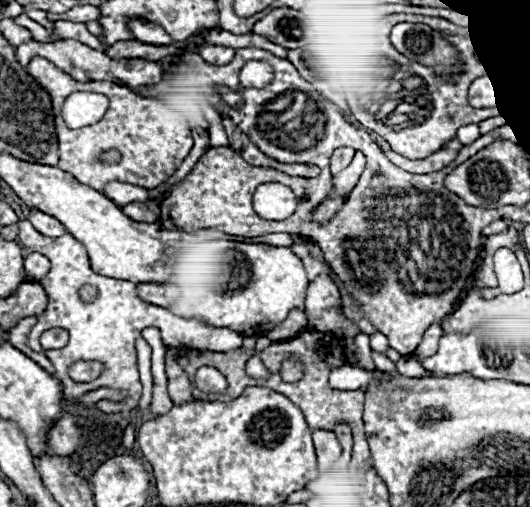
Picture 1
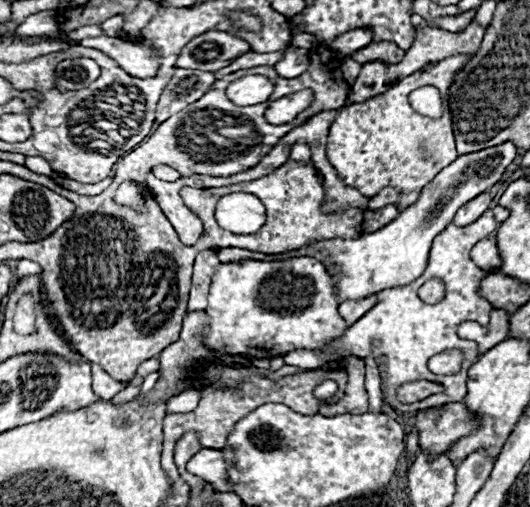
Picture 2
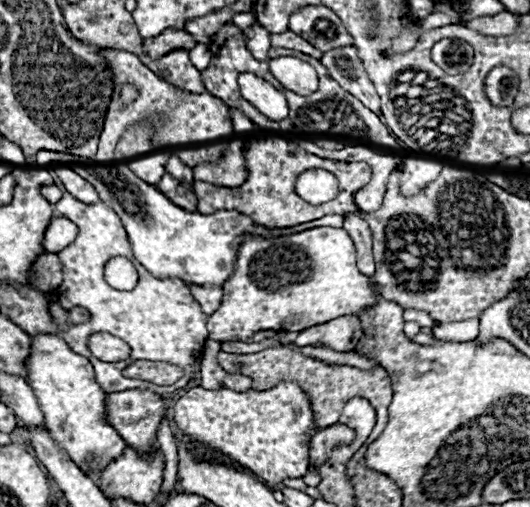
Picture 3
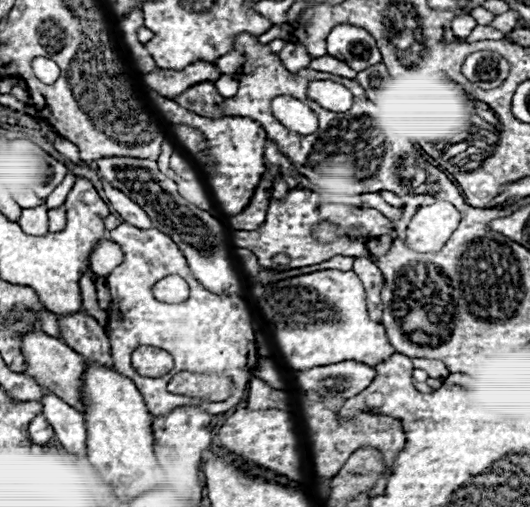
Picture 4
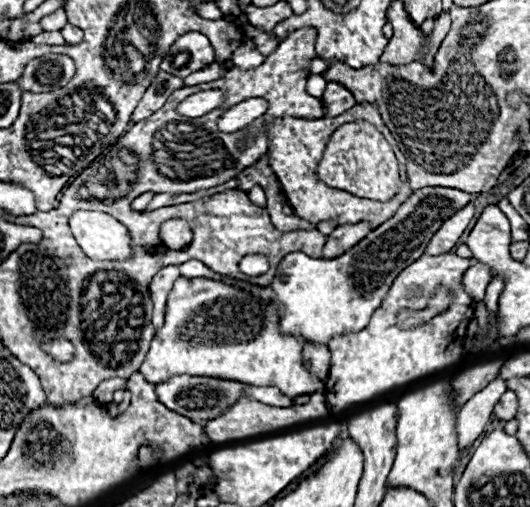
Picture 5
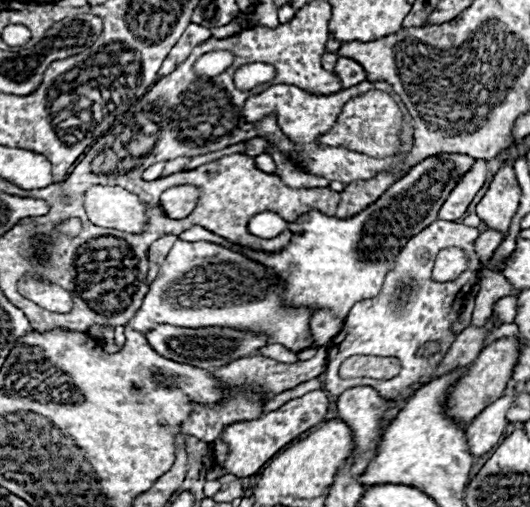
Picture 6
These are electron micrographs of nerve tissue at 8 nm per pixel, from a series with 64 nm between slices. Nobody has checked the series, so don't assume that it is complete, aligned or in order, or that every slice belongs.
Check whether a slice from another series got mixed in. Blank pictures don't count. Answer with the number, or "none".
none

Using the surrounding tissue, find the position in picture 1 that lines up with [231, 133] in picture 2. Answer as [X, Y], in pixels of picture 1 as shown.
[276, 120]

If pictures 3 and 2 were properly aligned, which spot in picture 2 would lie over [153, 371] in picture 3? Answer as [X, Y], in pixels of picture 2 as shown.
[411, 387]

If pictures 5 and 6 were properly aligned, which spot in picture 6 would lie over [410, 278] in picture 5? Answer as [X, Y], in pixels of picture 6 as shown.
[421, 242]

